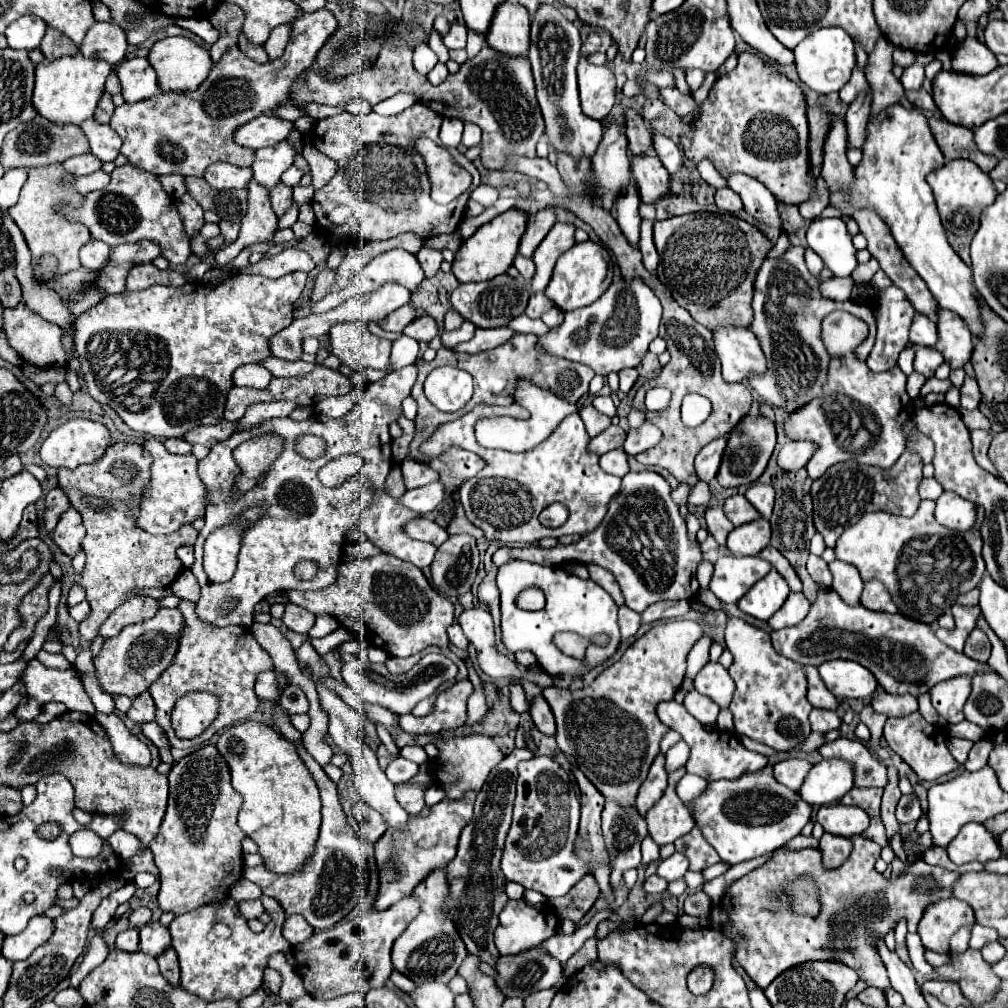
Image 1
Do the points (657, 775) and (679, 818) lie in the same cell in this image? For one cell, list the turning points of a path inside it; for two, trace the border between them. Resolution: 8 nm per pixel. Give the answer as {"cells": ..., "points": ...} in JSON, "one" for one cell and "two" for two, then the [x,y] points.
{"cells":"two","points":[[644,816],[667,790],[668,774]]}

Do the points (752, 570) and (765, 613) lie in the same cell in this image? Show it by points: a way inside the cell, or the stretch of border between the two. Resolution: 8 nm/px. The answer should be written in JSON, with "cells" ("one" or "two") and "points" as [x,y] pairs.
{"cells":"two","points":[[737,604],[741,597],[748,593],[749,589],[757,581],[764,579],[765,575],[769,574],[772,568]]}

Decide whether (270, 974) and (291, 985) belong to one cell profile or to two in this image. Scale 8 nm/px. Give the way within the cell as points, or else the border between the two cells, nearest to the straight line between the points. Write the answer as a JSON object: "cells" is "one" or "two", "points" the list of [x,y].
{"cells":"two","points":[[268,968],[276,969],[282,976],[283,981],[278,996]]}

